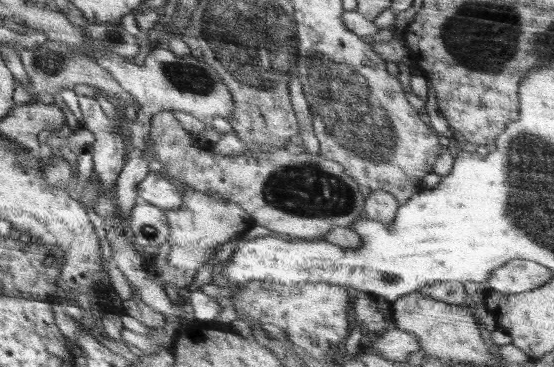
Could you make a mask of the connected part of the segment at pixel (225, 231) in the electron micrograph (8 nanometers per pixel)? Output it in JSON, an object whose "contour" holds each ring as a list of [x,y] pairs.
{"contour":[[[185,184],[178,186],[183,192],[182,204],[178,209],[163,210],[170,228],[170,235],[159,247],[158,253],[152,255],[149,261],[146,260],[145,269],[148,277],[161,288],[165,290],[166,286],[172,285],[177,291],[180,288],[190,287],[198,268],[202,268],[214,257],[214,251],[218,246],[233,241],[234,238],[241,238],[255,225],[248,213],[237,204],[220,198],[216,200]]]}

